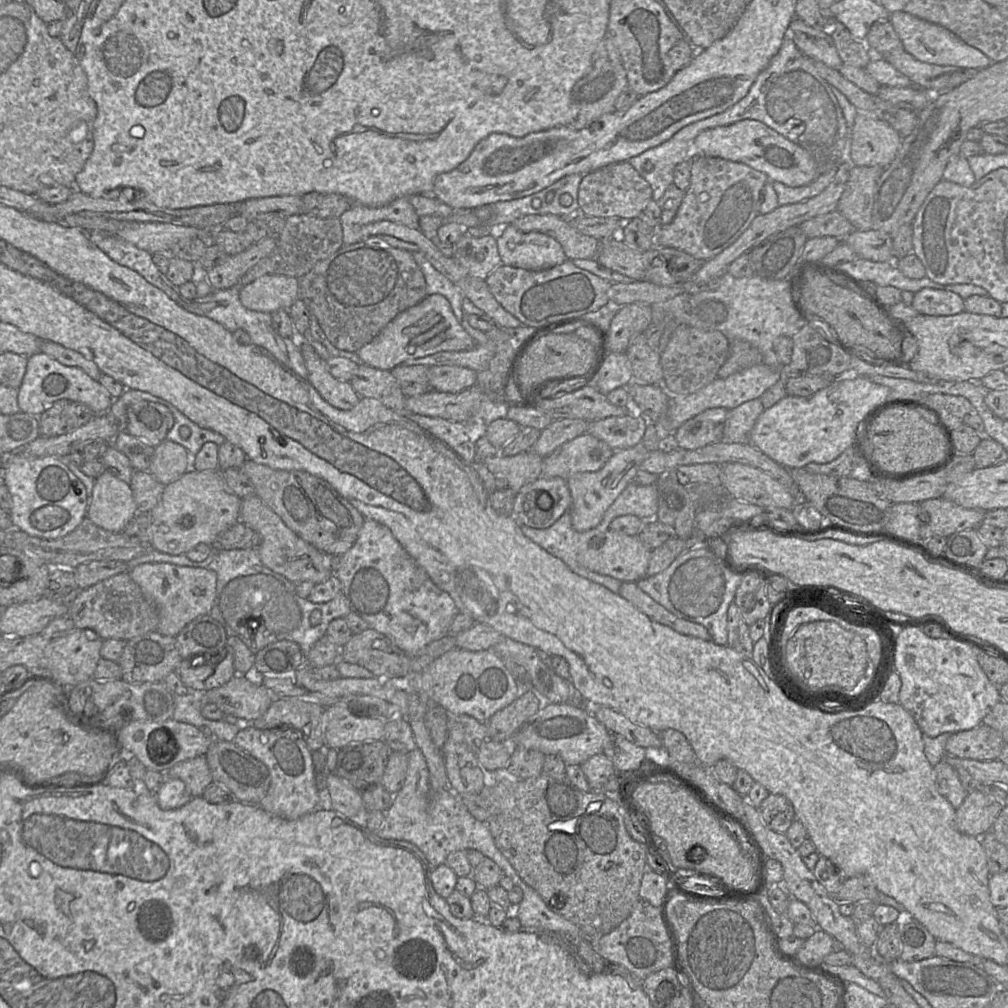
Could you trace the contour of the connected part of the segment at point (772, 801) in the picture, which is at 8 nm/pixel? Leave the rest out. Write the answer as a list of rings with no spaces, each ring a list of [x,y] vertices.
[[[769,794],[757,808],[763,824],[776,833],[785,834],[795,819],[790,801],[776,794]]]

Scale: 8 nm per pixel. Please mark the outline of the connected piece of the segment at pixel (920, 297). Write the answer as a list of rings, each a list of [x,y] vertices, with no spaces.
[[[931,288],[916,292],[911,305],[921,315],[949,316],[964,311],[964,299],[961,296]]]

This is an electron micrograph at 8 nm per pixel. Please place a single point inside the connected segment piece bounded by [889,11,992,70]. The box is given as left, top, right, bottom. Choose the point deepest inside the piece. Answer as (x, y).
(927, 42)

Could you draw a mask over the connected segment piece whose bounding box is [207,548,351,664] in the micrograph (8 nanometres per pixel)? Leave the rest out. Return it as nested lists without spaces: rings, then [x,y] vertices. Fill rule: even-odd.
[[[257,548],[214,551],[207,569],[217,574],[216,596],[209,615],[224,627],[228,637],[239,638],[253,655],[271,643],[288,640],[299,645],[306,664],[307,654],[326,634],[329,623],[344,618],[351,611],[342,591],[325,603],[313,603],[299,597],[297,584],[267,568]],[[314,610],[320,611],[321,619],[318,625],[311,626],[309,617]]]

